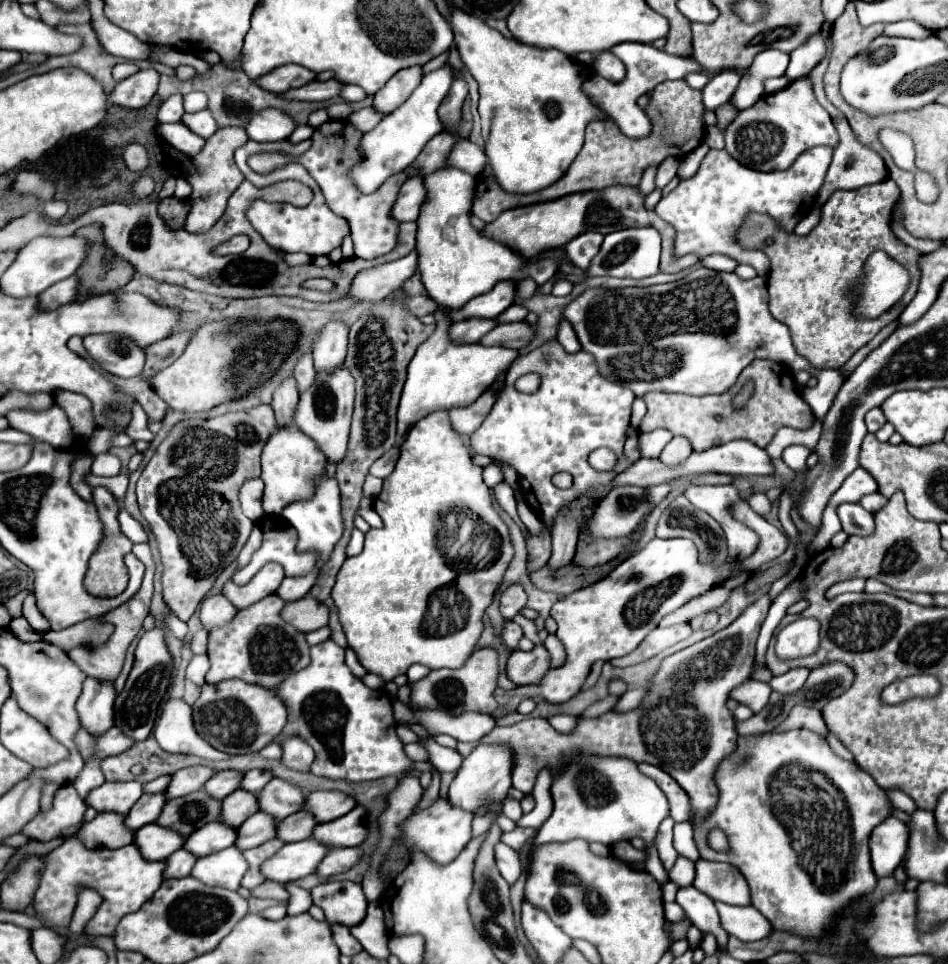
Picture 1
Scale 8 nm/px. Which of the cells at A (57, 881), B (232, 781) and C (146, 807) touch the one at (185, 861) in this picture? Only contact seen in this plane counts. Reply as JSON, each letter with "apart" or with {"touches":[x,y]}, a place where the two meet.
{"A":{"touches":[163,870]},"B":"apart","C":"apart"}

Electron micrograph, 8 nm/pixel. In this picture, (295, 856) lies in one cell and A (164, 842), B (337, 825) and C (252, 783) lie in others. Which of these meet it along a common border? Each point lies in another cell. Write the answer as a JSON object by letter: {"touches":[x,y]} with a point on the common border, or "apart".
{"A":"apart","B":{"touches":[320,843]},"C":"apart"}

